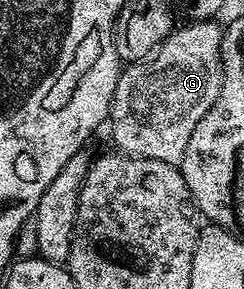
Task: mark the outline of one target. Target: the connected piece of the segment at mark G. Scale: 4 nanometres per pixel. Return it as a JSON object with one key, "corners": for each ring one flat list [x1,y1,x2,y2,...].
{"corners":[[214,19,197,20,194,22,184,23,182,26,176,27,171,35,167,37,165,43,158,49,157,54,150,58,131,62,120,71,119,81,115,87,115,93,111,99,111,110,109,113,109,125,111,124,111,136,115,139,114,147,118,149,124,156,136,156,142,160,156,160,157,162,165,162,166,164,182,165,183,155,189,146,189,140,193,138,193,130,197,130,197,122,201,122,201,118,205,118,205,114,215,105,217,98,221,94,221,86,223,85,223,34,224,29,215,25]]}

